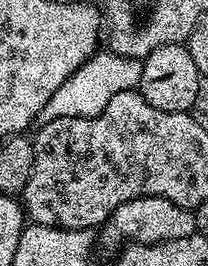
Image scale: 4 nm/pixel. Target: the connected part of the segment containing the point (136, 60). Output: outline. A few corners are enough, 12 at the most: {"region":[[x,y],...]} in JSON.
{"region":[[97,52],[65,79],[41,122],[93,117],[139,90],[143,60]]}

